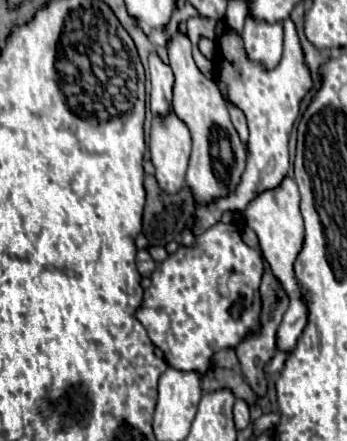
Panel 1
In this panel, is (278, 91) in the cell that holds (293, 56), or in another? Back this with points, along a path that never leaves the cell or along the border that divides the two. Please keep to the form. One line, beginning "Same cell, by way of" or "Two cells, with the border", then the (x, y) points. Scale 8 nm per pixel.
Same cell, by way of (286, 74)

